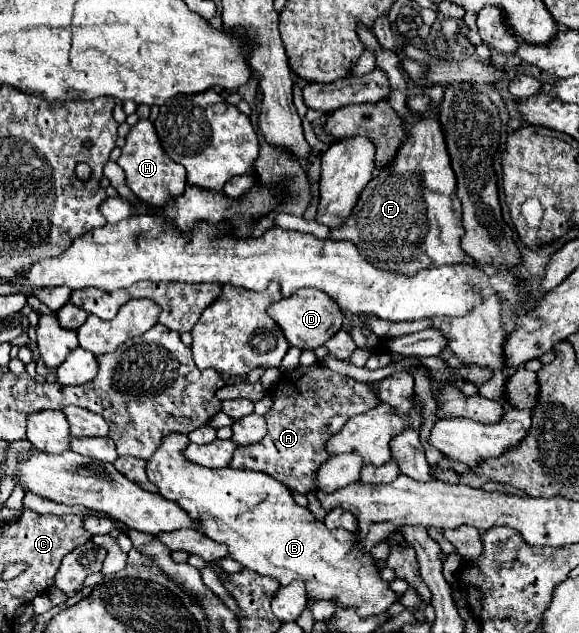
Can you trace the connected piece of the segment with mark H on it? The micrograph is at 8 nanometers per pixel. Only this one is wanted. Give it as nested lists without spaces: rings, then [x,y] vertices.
[[[140,119],[130,133],[126,135],[126,145],[122,147],[122,155],[118,165],[124,169],[126,183],[132,193],[150,207],[164,207],[168,197],[178,197],[186,187],[186,171],[178,163],[174,163],[162,149],[154,125],[148,119]]]

